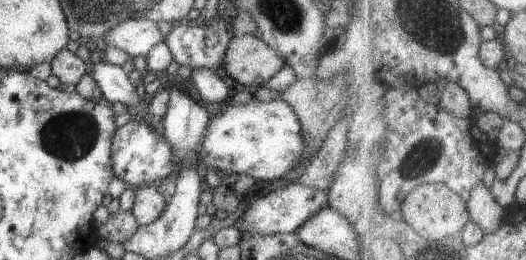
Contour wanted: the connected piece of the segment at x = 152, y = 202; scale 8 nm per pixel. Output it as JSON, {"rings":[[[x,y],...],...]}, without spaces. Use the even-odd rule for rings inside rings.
{"rings":[[[140,186],[134,190],[132,213],[140,226],[156,221],[167,208],[164,196],[155,187]]]}

